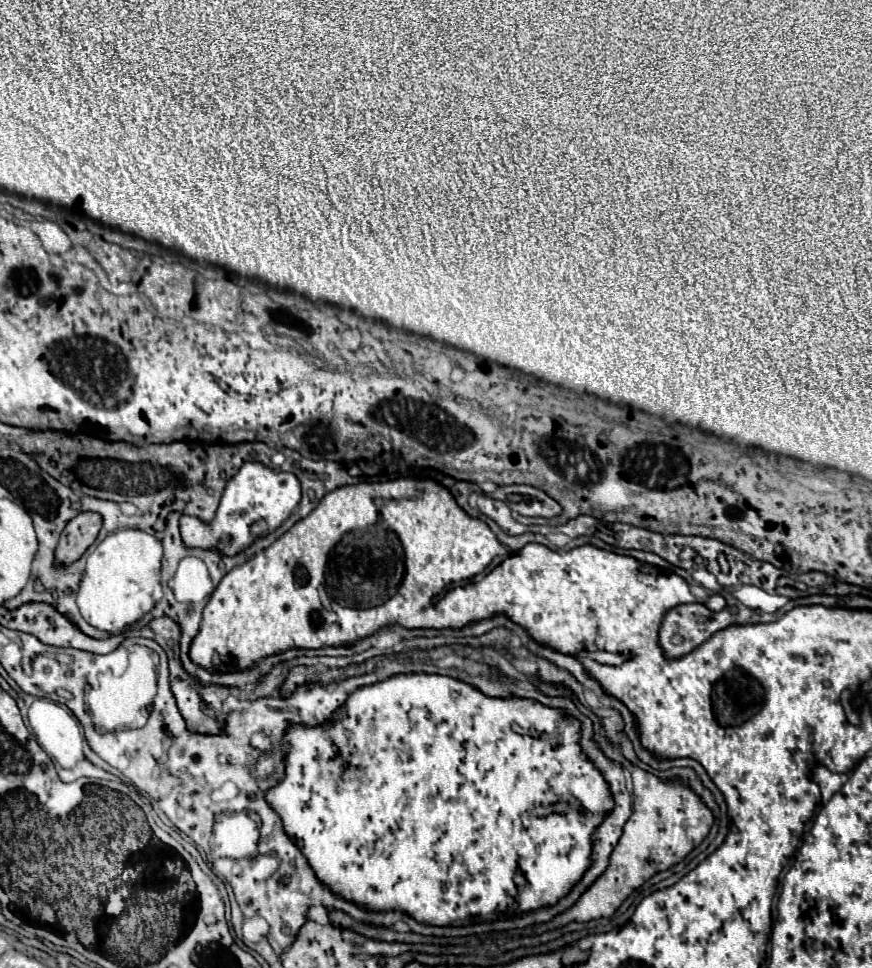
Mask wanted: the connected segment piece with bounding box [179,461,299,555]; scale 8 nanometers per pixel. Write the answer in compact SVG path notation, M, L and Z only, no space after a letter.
M247 461L241 465L235 477L227 481L221 503L219 503L219 513L211 525L205 525L203 521L191 515L179 517L181 539L183 539L183 545L191 549L193 547L201 547L201 549L217 547L225 555L235 555L241 549L245 549L249 543L258 539L251 532L253 523L259 520L265 521L268 528L267 534L269 534L293 513L297 505L299 505L299 481L293 473L269 469L267 465L259 461Z

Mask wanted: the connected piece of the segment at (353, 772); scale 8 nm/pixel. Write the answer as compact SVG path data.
M429 673L391 675L385 681L359 687L355 691L355 699L349 699L347 703L349 717L343 723L351 745L349 763L353 769L347 767L347 759L337 755L335 745L327 741L317 727L289 723L283 733L285 777L265 793L267 803L283 821L283 831L291 837L291 841L295 841L295 845L301 847L307 863L315 869L315 877L319 877L327 889L339 893L339 897L363 907L365 911L399 911L425 925L467 927L473 923L493 923L493 919L503 915L523 915L527 911L555 905L573 889L577 881L581 881L583 873L591 867L593 833L603 823L603 817L615 807L615 801L603 773L583 753L579 721L571 723L563 709L541 705L535 699L487 697L477 687L459 679Z

